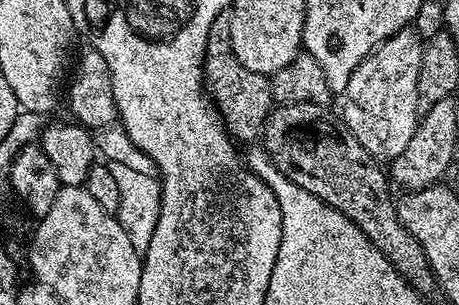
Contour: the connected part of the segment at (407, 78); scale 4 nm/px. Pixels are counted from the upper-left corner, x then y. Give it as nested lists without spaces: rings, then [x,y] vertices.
[[[412,28],[401,29],[381,42],[351,75],[343,94],[340,116],[343,124],[372,157],[391,163],[411,143],[419,120],[417,88],[421,66],[422,38]]]

